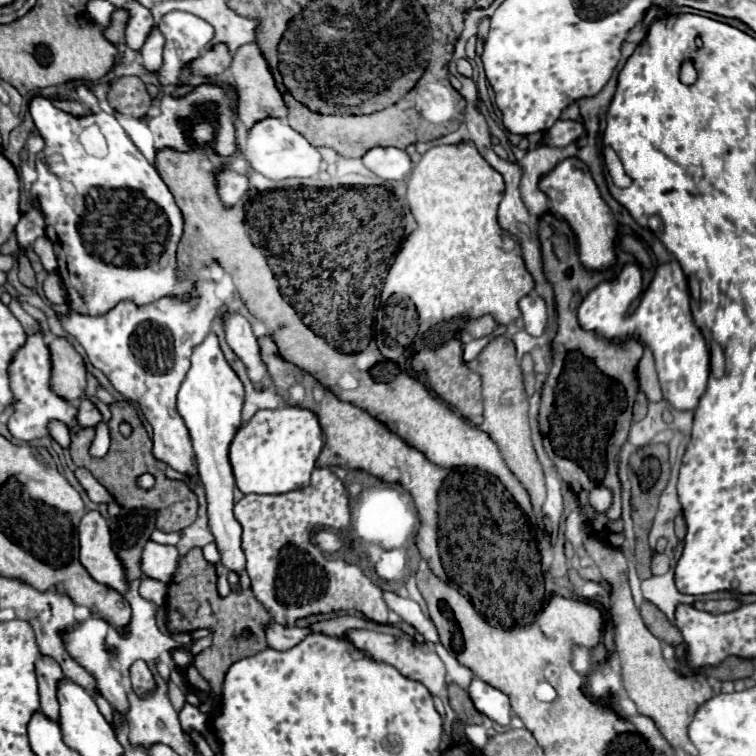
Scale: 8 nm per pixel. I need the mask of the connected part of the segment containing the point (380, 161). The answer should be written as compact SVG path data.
M374 146L362 156L362 162L368 170L384 180L402 180L412 170L410 156L398 148Z

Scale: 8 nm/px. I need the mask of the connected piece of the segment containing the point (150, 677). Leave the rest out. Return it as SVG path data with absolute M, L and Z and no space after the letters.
M136 660L130 666L130 682L132 682L132 690L140 698L146 698L150 692L156 690L154 674L152 674L152 670L148 668L148 664L144 660Z

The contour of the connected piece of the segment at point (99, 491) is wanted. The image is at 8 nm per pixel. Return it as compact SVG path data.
M76 468L76 478L78 478L78 482L82 484L82 488L88 492L88 496L90 496L90 500L92 502L112 502L114 498L112 498L112 494L86 470L86 468Z

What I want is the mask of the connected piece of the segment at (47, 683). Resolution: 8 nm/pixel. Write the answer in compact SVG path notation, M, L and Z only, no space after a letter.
M40 654L36 662L36 676L38 676L38 690L40 690L40 710L58 720L58 702L56 702L56 682L64 676L60 664L52 656Z

